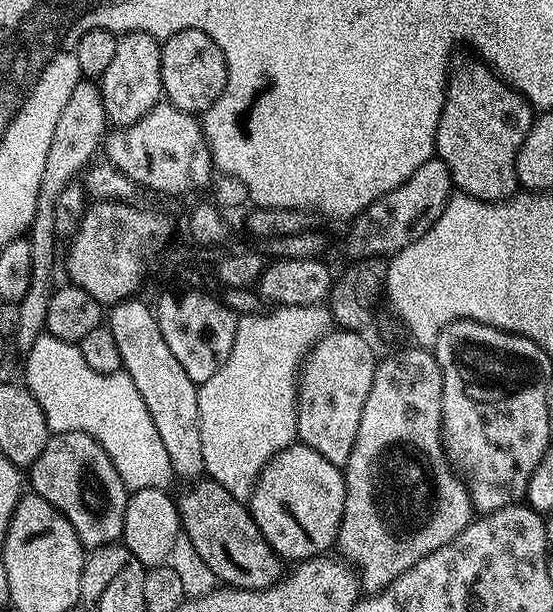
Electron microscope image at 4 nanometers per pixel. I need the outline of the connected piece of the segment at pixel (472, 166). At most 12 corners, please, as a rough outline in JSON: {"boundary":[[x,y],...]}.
{"boundary":[[476,56],[448,72],[435,153],[508,201],[535,110]]}

